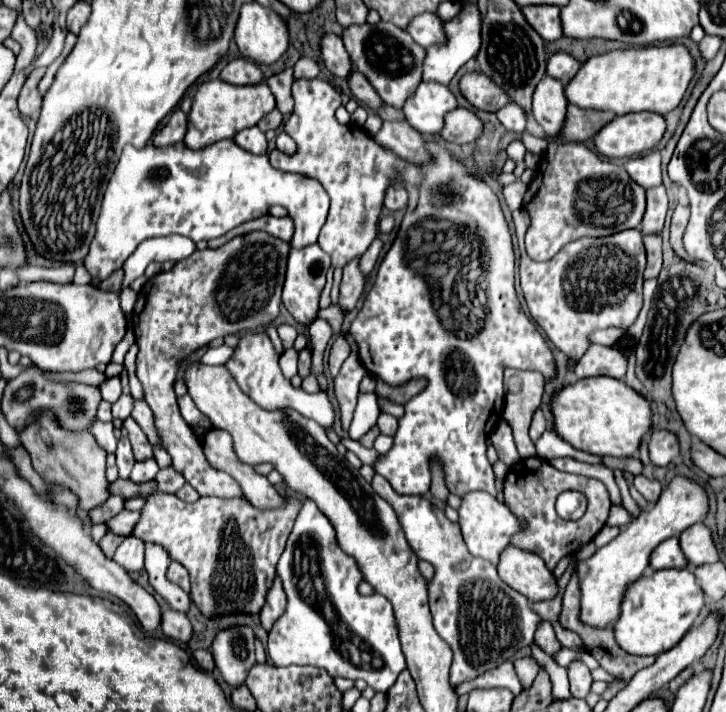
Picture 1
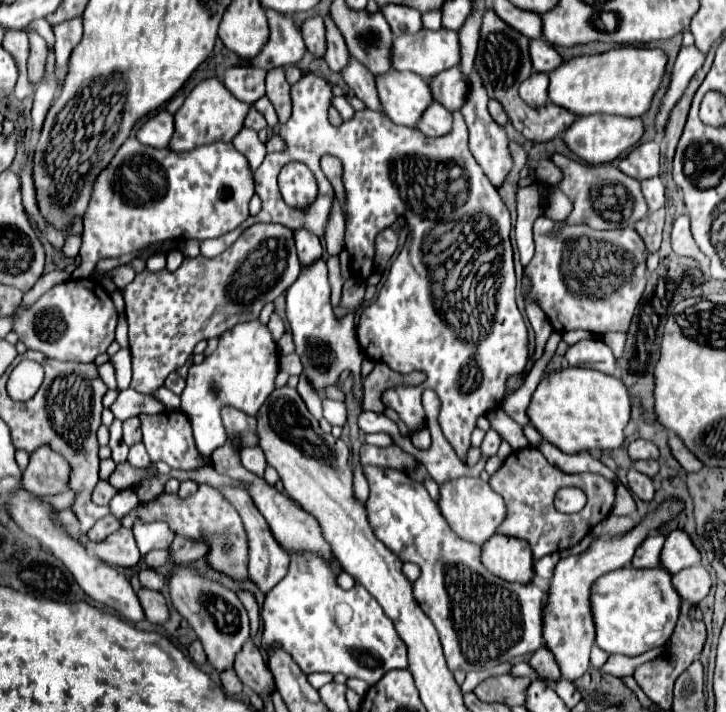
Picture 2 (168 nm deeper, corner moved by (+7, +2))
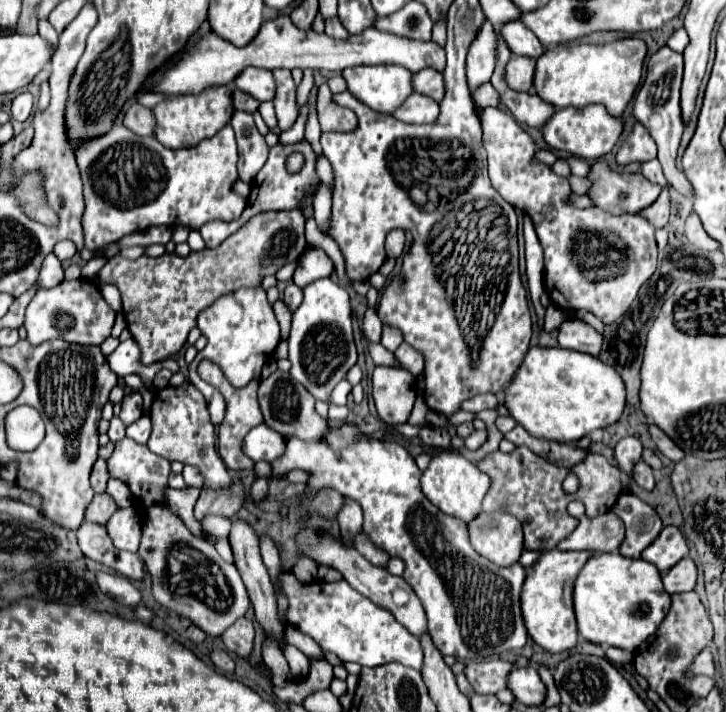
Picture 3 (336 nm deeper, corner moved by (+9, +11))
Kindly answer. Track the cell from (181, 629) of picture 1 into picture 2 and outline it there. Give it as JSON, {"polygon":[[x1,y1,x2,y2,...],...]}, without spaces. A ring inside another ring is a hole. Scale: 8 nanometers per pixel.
{"polygon":[[141,588,137,592,137,596,139,596,139,602,143,606,145,618,151,624,163,624,169,618,167,602,165,602,165,598,163,598,161,592,155,592,155,590,149,590,149,588]]}

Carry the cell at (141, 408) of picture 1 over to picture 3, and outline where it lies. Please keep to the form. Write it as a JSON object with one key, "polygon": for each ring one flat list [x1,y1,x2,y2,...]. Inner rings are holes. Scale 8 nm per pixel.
{"polygon":[[185,381,181,387,165,387,157,391,149,417,153,421,153,433,147,447,152,452,169,461,197,467,203,473,203,487,209,491,217,493,221,489,231,489,231,475,215,449,215,427,207,417,207,403,189,381]]}

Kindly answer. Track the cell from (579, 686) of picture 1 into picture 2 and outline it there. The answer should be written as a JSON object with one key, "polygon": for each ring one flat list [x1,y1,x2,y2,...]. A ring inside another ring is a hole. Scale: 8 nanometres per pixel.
{"polygon":[[667,500,653,514,649,514,643,522,639,522,631,532,617,536,617,538,611,538,611,540,597,540,583,554,567,556,567,558,561,558,557,562,553,576,549,580,547,598,543,602,543,640,545,640,543,644,549,646,549,650,553,652,555,660,561,668,563,678,575,680,575,678,583,676,589,668,589,652,591,652,591,646,595,642,595,626,593,626,593,616,591,616,591,608,589,608,591,584,599,576,603,576,611,570,629,566,637,546,643,542,643,538,649,534,649,530,655,530,661,524,669,522,681,510,683,510,681,500]]}

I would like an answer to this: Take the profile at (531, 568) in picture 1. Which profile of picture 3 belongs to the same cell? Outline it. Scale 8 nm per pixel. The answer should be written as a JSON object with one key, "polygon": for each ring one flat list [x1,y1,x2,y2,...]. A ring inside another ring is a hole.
{"polygon":[[481,513,469,523,469,539,479,555,499,567,519,563,523,553,521,523,509,513]]}

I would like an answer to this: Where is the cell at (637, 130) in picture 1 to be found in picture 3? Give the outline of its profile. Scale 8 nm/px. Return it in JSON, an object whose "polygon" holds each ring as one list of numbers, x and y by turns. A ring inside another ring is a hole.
{"polygon":[[587,105,583,109,575,109,575,107,567,107,567,109,559,109,541,129,545,141,559,151,567,151,575,157,581,157,585,161,597,161,599,157,607,155,615,143,619,141,621,133,623,133,623,121,609,115,607,109,603,105]]}

